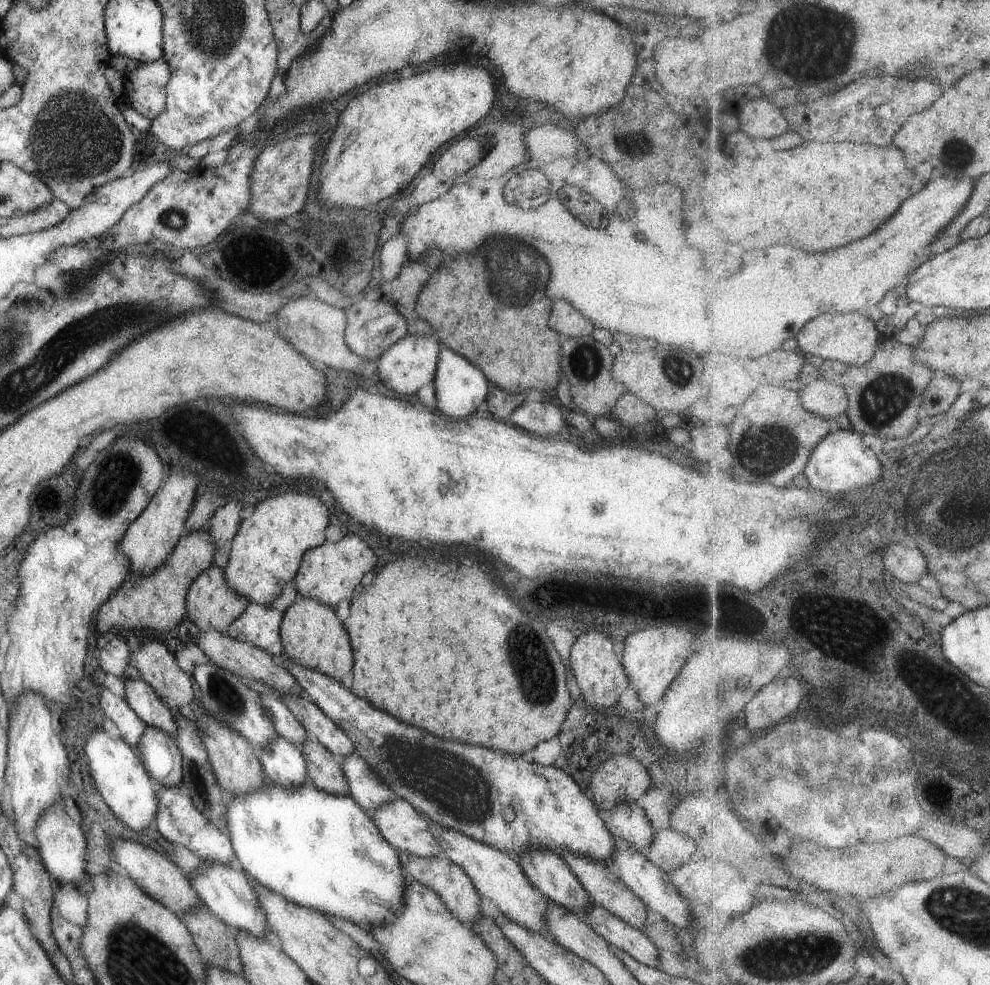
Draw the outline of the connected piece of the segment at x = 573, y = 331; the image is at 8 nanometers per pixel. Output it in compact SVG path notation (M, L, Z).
M557 300L551 306L551 314L547 320L550 330L567 337L583 337L591 335L594 325L581 312L577 312L571 302L567 300Z

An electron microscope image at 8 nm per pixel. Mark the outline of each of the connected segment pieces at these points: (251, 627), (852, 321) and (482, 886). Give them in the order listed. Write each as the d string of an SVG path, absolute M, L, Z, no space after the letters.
M292 579L283 584L283 589L273 602L269 604L247 602L243 612L229 624L227 636L253 644L256 648L265 650L271 657L280 656L282 645L278 630L281 616L297 594Z
M861 312L830 314L824 313L819 318L811 320L796 337L799 351L806 357L819 356L831 361L843 362L851 366L866 366L875 357L882 337L877 323Z
M432 821L429 822L429 828L433 830L433 838L441 848L442 856L463 870L463 874L471 880L475 892L488 898L509 921L551 939L547 935L547 926L543 922L547 899L531 886L521 866L517 864L516 858L501 850L480 844L457 830L442 828Z

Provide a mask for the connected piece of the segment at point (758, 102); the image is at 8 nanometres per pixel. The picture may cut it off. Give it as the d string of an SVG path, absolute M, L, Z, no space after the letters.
M768 98L753 99L741 112L741 130L754 138L777 138L789 132L789 124L780 107Z

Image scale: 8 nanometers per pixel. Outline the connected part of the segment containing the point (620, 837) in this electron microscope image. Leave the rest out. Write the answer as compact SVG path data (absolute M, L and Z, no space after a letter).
M623 802L601 815L605 828L615 840L642 853L651 844L655 829L649 824L649 820L645 818L643 810L637 804Z

